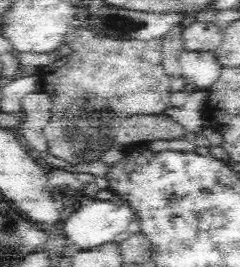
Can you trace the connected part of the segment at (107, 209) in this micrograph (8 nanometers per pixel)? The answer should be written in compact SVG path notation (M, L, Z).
M93 199L88 205L80 206L65 220L64 232L69 250L93 250L105 244L118 242L127 235L127 227L133 223L134 211L123 203Z

